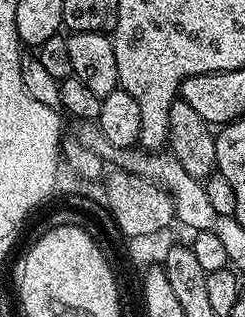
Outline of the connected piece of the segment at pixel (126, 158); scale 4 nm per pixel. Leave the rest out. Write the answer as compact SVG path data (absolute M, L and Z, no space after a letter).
M81 123L76 126L77 132L75 137L87 148L94 152L95 155L101 157L103 162L110 163L114 161L114 166L120 167L124 172L134 173L143 179L147 179L151 183L155 183L159 188L166 189L173 200L175 217L178 222L189 228L189 231L209 231L212 230L213 222L217 220L217 212L215 207L211 207L211 202L207 200L207 191L204 184L196 181L191 175L187 175L187 171L183 171L182 164L179 159L175 159L172 153L168 151L146 151L140 147L132 149L120 149L111 143L107 143L107 139L103 139L100 129L93 123Z

